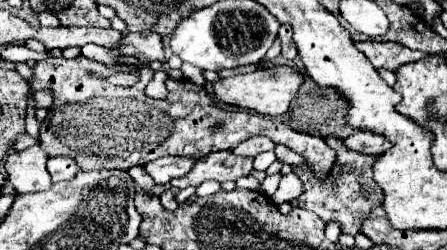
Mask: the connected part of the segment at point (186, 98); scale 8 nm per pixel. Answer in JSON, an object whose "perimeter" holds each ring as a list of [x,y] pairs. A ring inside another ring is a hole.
{"perimeter":[[[50,57],[38,61],[32,69],[28,85],[50,89],[54,93],[54,103],[48,109],[48,117],[40,129],[40,147],[44,147],[46,155],[68,155],[82,171],[130,169],[134,165],[144,167],[152,159],[166,155],[198,161],[214,151],[232,151],[238,143],[250,139],[252,135],[266,135],[274,143],[282,143],[300,153],[318,179],[324,179],[324,175],[328,175],[328,171],[332,171],[336,165],[336,151],[332,151],[322,137],[298,133],[284,123],[264,119],[248,111],[222,109],[214,105],[206,89],[198,89],[198,85],[188,79],[168,79],[168,97],[152,99],[144,93],[144,89],[154,77],[154,71],[148,67],[138,67],[136,73],[140,77],[136,85],[116,87],[108,81],[100,83],[100,65],[86,57]],[[90,73],[98,77],[90,77]],[[214,123],[220,123],[224,129],[212,133],[210,127]]]}

